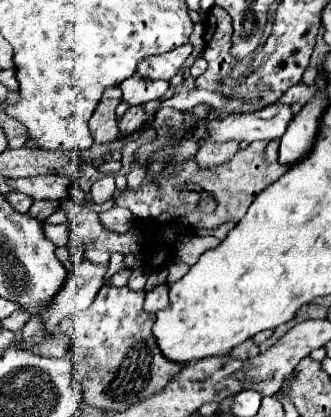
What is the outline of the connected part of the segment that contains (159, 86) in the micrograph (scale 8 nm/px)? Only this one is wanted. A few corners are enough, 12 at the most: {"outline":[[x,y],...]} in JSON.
{"outline":[[137,74],[121,82],[121,102],[129,106],[157,100],[167,92],[163,80]]}

